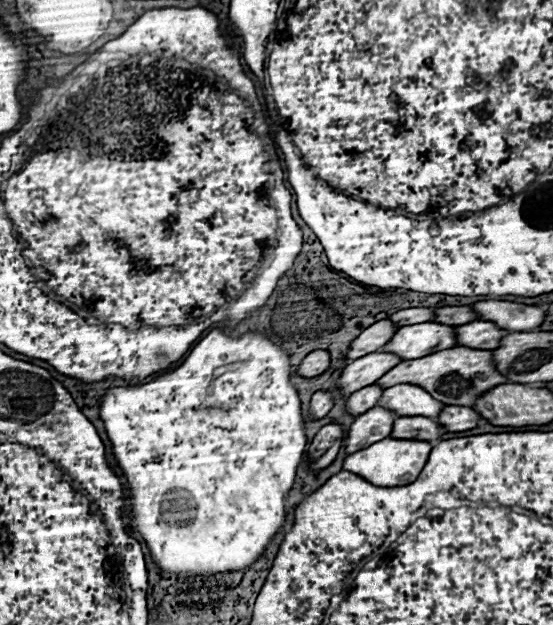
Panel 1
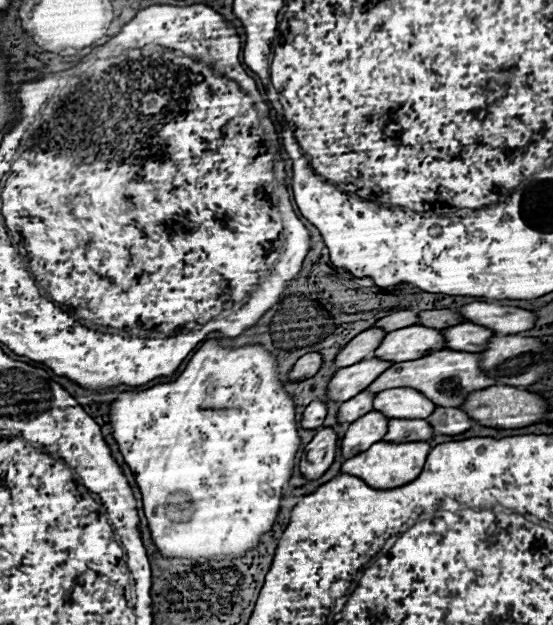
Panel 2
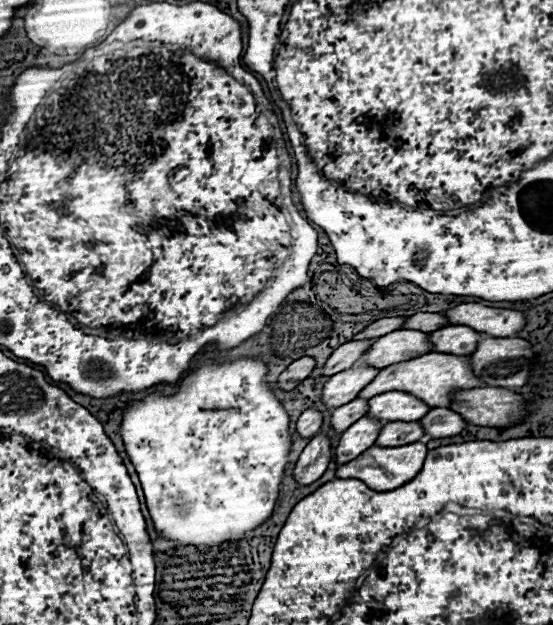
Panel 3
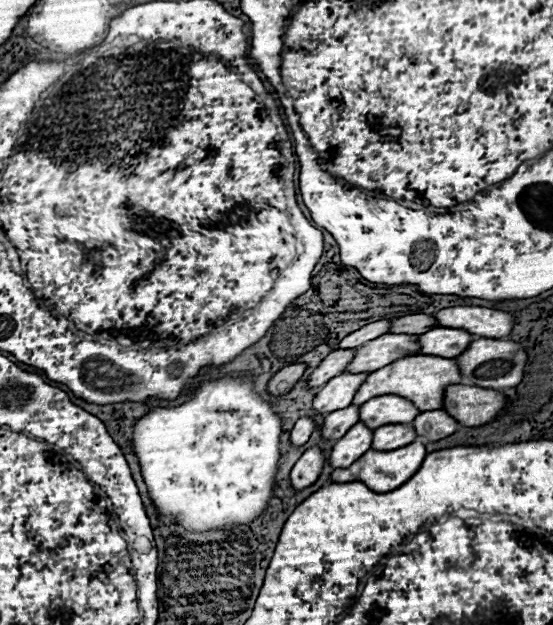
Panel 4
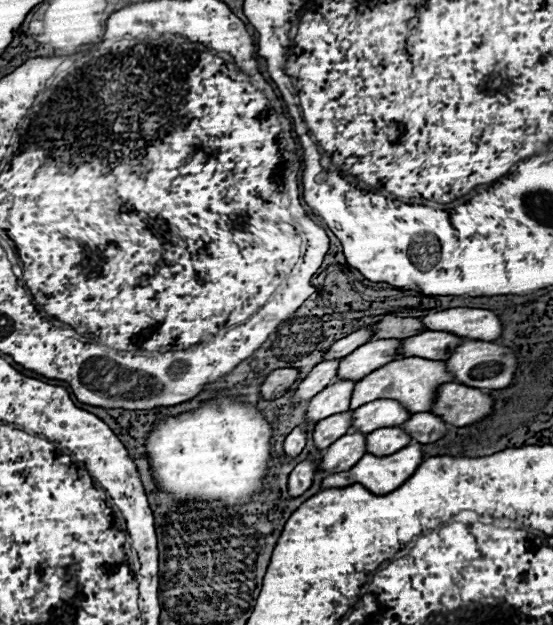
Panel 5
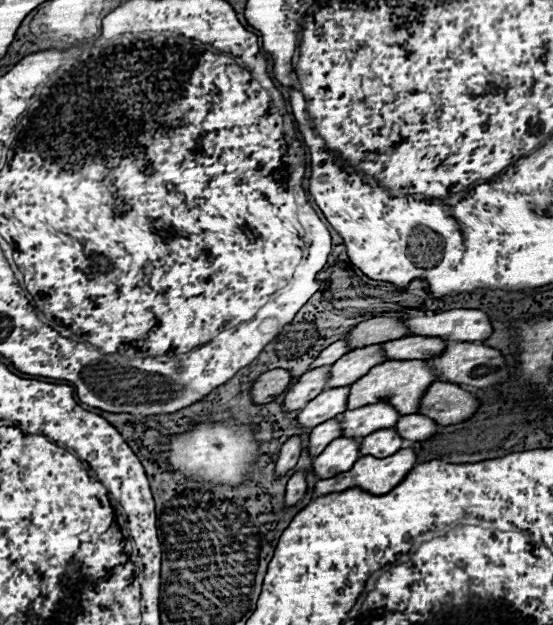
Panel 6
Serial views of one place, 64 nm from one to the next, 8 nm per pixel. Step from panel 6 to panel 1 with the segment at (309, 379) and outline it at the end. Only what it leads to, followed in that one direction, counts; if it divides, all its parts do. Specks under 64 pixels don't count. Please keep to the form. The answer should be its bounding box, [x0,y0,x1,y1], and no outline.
[344,320,396,362]

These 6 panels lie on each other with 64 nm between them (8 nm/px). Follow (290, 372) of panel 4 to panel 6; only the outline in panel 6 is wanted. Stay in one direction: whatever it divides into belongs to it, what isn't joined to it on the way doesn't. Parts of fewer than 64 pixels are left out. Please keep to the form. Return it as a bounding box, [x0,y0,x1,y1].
[250,370,290,404]

